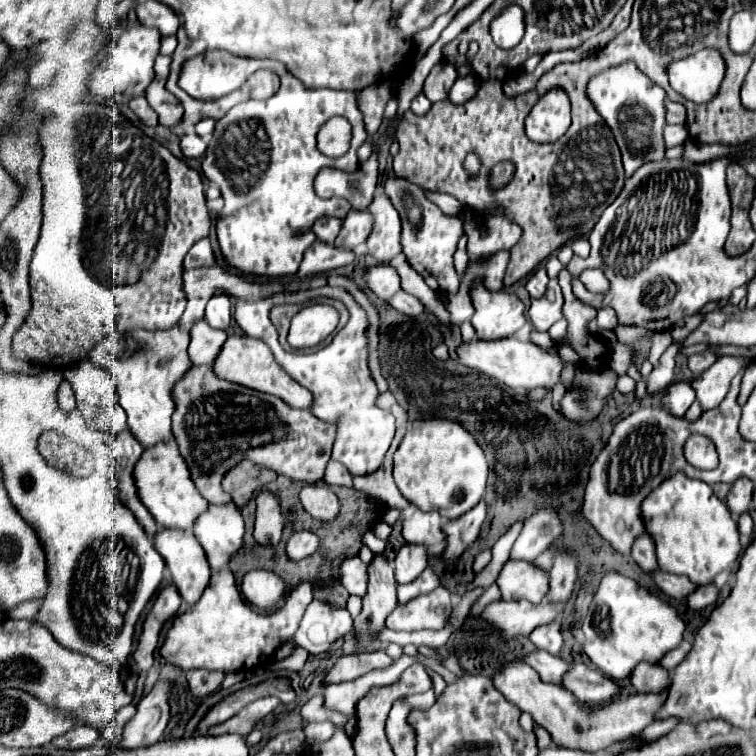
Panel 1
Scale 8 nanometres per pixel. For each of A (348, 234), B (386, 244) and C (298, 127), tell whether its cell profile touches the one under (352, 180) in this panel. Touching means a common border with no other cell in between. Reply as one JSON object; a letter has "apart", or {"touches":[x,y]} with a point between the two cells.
{"A":{"touches":[358,209]},"B":{"touches":[372,199]},"C":{"touches":[333,196]}}

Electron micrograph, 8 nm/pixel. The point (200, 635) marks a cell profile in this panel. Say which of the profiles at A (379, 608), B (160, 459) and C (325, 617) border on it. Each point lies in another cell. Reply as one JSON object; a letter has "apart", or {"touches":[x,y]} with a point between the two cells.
{"A":"apart","B":"apart","C":{"touches":[301,618]}}

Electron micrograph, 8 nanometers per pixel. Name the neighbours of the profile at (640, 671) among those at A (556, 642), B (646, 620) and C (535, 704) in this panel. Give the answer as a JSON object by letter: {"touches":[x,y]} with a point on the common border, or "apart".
{"A":"apart","B":{"touches":[638,663]},"C":{"touches":[648,692]}}

